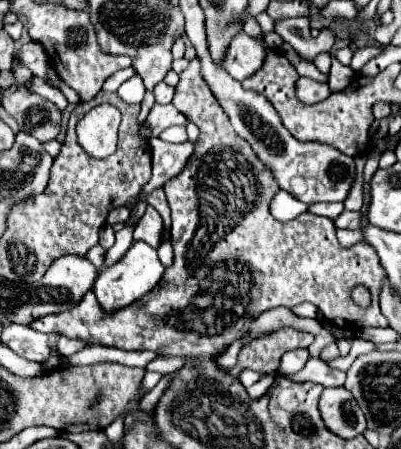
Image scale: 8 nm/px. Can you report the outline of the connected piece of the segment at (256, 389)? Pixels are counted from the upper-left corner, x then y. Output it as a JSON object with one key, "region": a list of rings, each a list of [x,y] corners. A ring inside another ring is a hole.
{"region":[[[264,375],[260,381],[256,381],[252,387],[248,387],[248,395],[254,395],[254,397],[264,395],[270,389],[272,381],[274,381],[274,375]]]}

